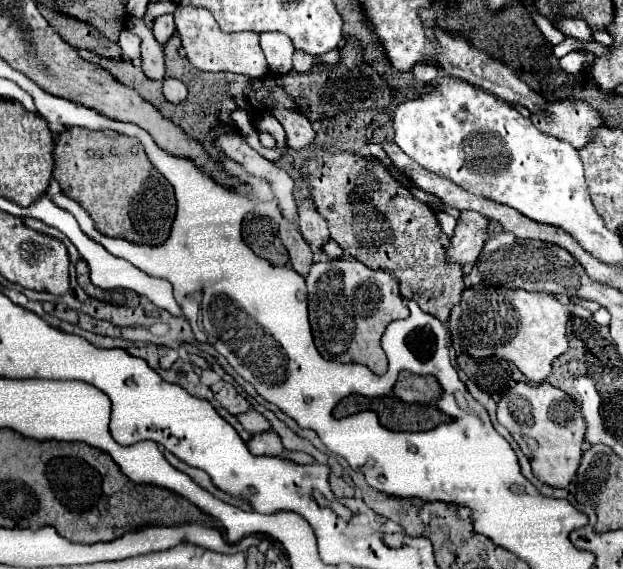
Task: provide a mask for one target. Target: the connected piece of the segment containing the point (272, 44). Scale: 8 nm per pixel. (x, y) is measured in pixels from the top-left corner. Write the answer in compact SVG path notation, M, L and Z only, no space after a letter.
M262 32L260 46L266 54L268 64L270 64L270 72L274 72L278 76L292 72L294 46L288 40L288 36L284 36L280 32Z

